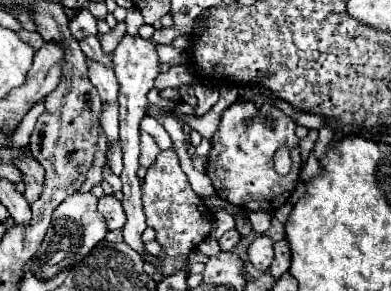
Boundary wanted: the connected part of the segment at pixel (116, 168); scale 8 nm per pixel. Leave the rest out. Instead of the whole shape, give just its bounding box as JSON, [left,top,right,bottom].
[106,142,123,174]

